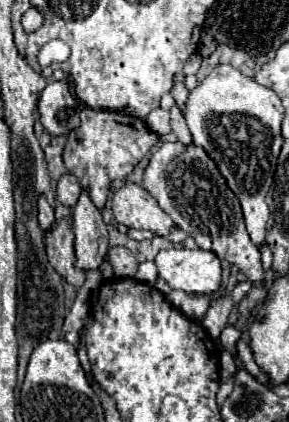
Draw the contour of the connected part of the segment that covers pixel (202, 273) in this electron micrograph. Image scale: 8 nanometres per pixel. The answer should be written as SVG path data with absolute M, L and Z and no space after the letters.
M162 249L156 259L158 277L172 289L192 295L210 295L220 287L220 259L202 249Z

